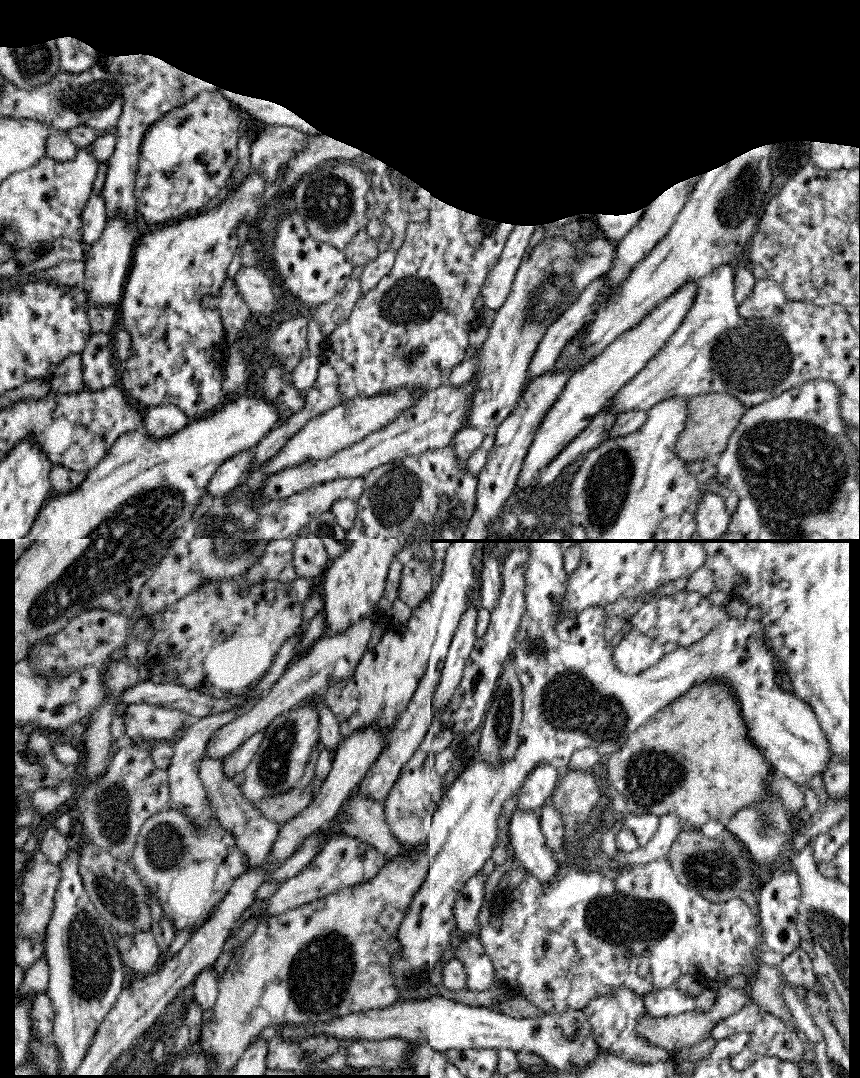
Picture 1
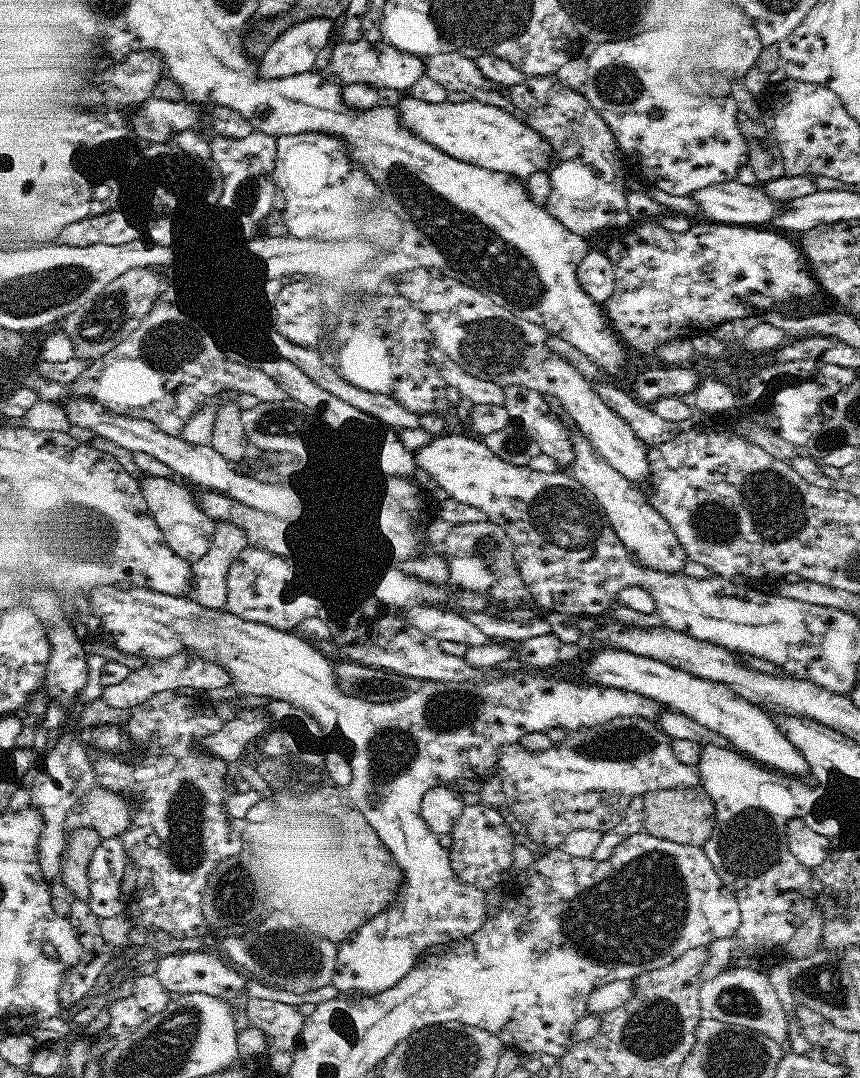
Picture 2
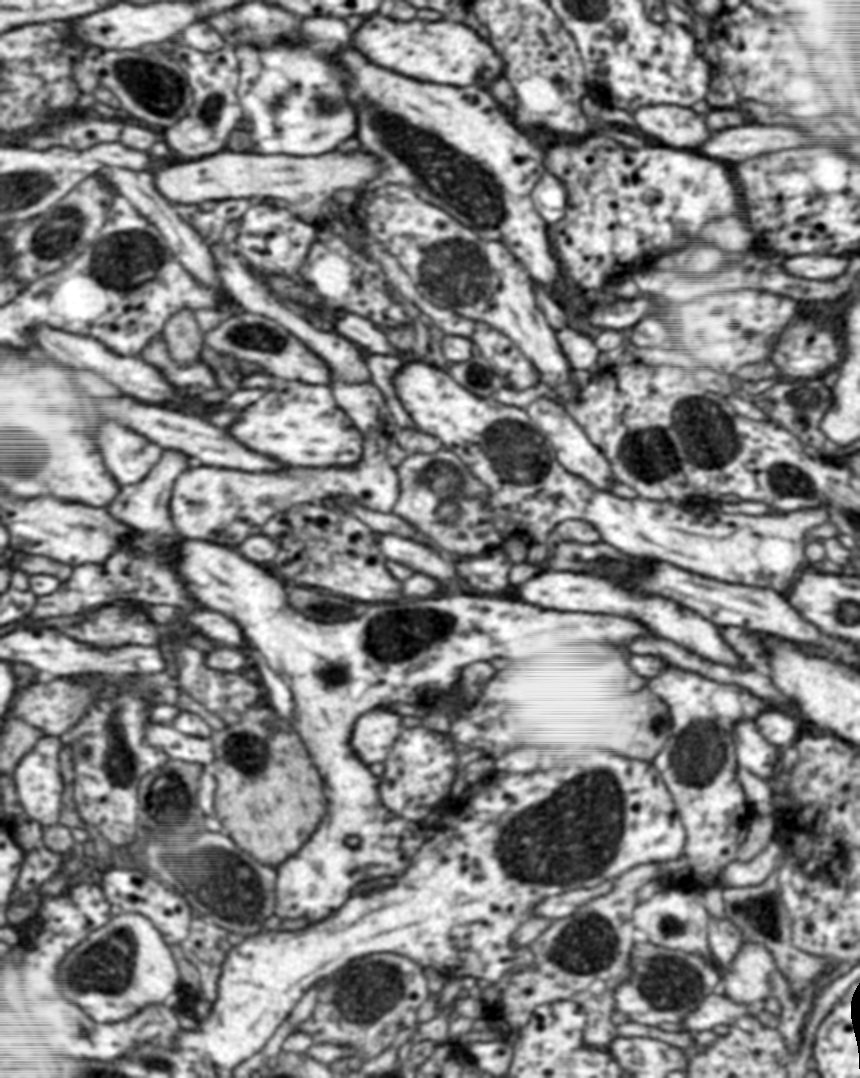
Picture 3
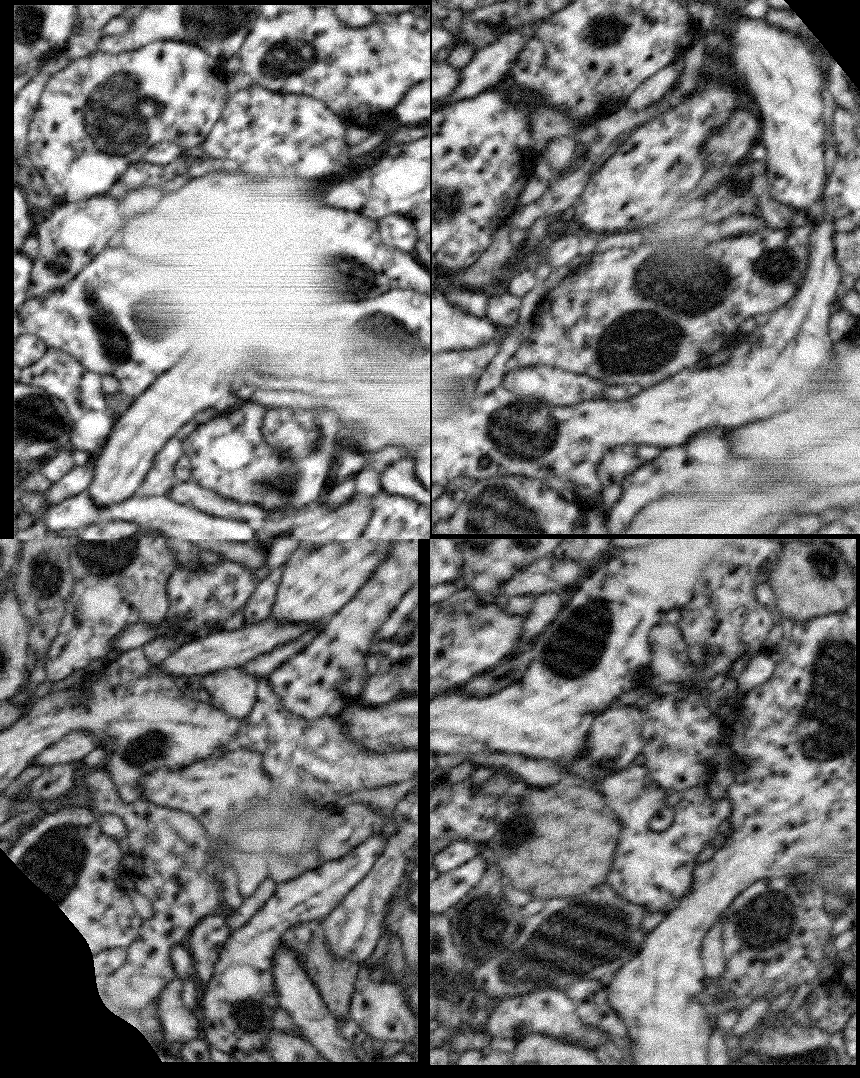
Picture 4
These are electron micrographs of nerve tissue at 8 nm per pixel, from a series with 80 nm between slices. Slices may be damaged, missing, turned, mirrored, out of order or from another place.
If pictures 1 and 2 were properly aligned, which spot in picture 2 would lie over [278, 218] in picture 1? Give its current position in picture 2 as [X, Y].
[833, 362]

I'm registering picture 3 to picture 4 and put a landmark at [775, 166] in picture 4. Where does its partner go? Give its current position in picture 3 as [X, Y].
[833, 404]

